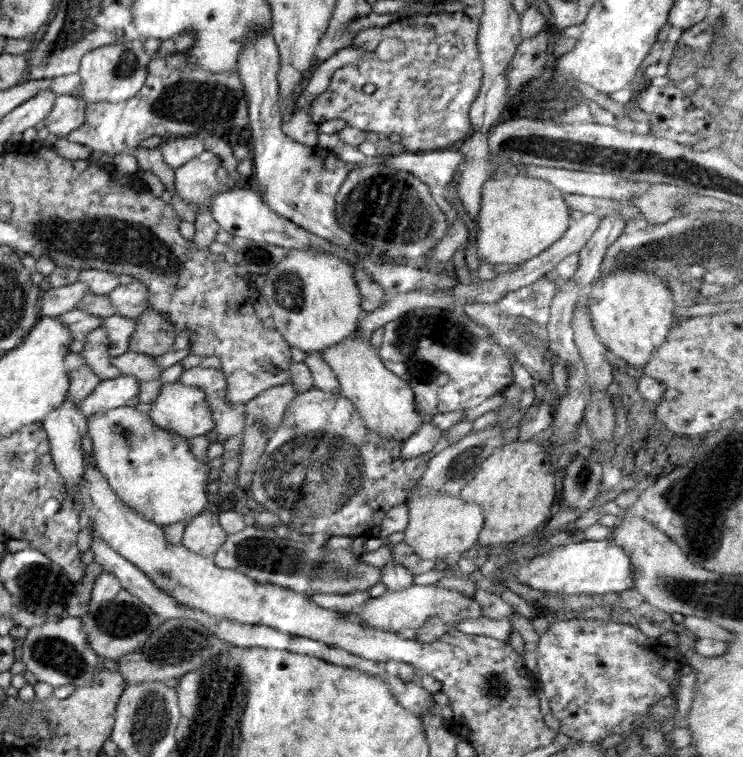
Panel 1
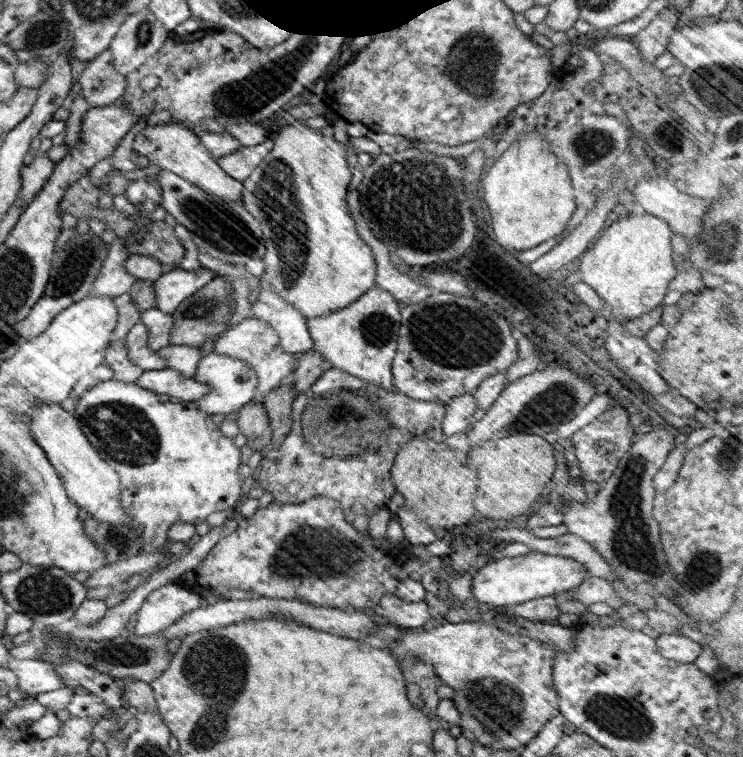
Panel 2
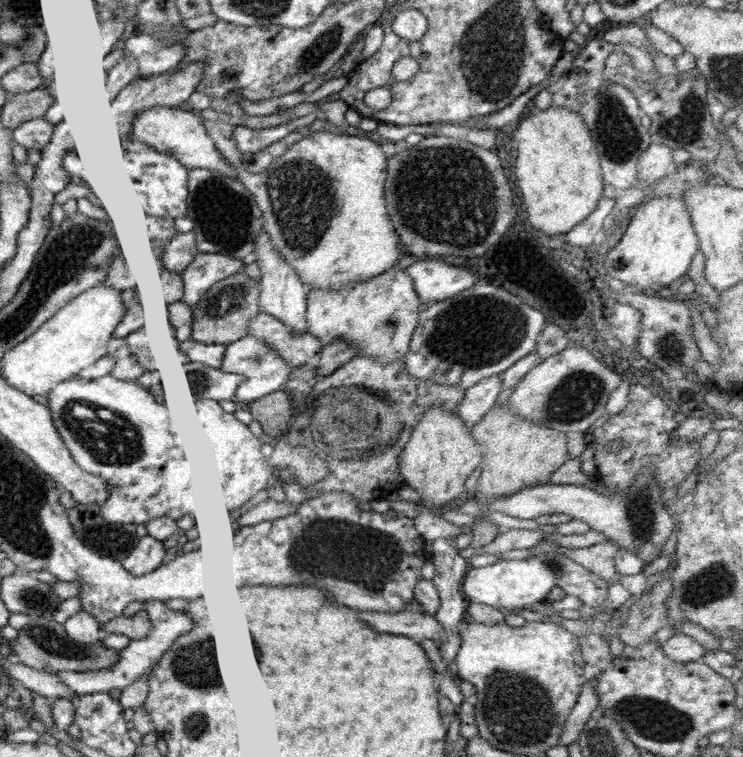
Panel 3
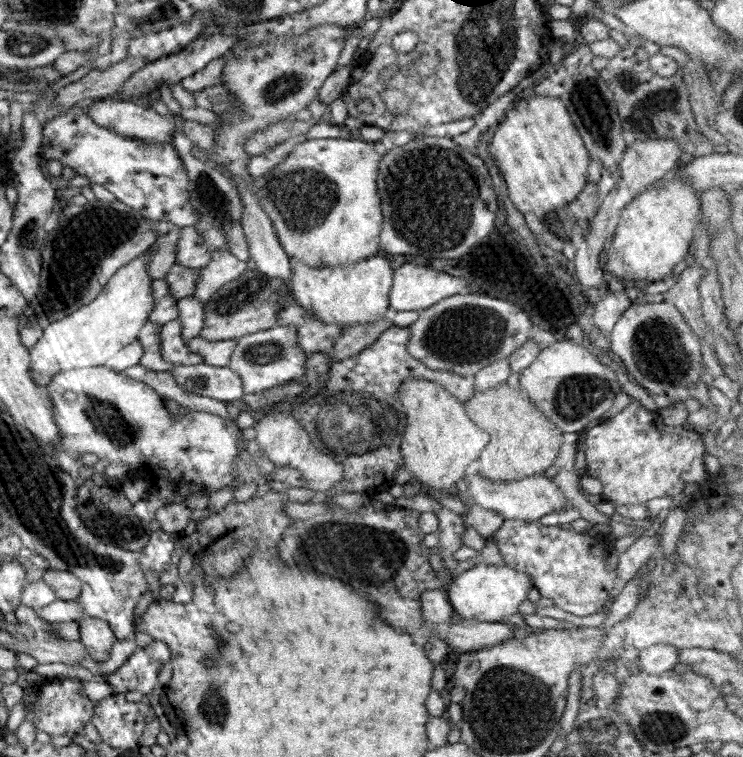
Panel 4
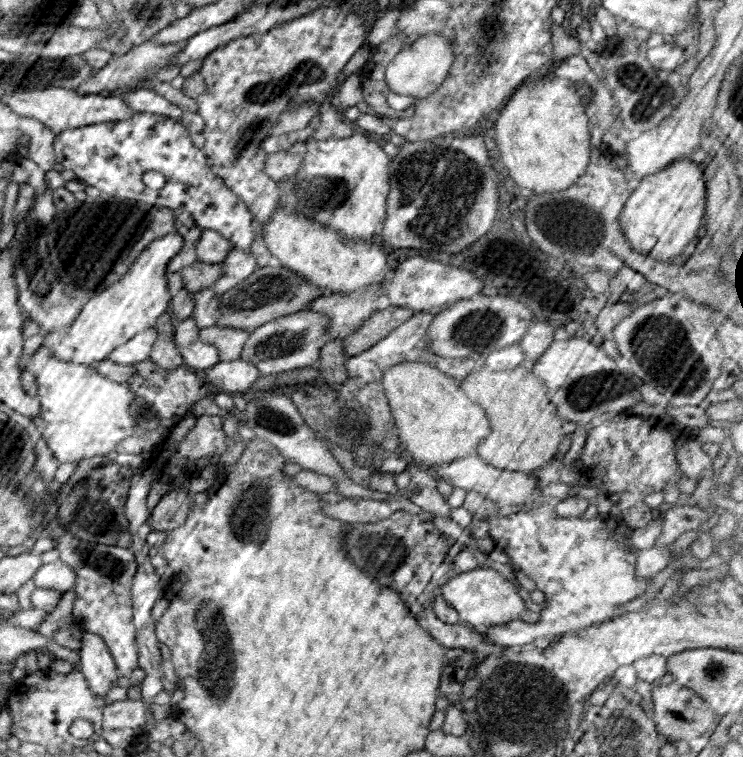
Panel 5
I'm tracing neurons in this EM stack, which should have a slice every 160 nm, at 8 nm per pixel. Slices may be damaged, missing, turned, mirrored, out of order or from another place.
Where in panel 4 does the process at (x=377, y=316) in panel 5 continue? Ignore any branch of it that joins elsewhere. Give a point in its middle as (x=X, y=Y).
(x=354, y=340)

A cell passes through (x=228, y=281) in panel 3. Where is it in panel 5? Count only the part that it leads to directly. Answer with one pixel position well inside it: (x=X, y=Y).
(x=271, y=292)

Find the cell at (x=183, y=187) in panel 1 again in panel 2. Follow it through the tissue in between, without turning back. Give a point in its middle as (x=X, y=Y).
(x=241, y=165)

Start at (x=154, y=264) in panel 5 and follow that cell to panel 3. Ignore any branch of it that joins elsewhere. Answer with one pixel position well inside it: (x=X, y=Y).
(x=77, y=336)

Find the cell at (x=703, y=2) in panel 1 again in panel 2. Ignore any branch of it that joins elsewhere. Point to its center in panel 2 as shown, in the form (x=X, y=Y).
(x=712, y=0)

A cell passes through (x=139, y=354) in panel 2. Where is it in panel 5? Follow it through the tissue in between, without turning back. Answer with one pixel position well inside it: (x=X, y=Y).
(x=196, y=354)

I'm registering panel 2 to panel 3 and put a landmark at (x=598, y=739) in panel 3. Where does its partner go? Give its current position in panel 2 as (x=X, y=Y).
(x=583, y=743)

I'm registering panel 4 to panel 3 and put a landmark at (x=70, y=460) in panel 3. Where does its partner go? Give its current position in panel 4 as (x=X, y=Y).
(x=89, y=455)

